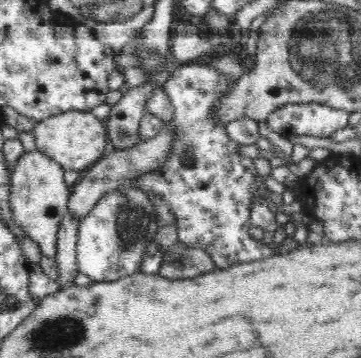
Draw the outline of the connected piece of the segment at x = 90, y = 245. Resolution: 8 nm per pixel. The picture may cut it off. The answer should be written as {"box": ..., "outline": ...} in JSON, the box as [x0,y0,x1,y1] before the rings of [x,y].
{"box":[77,188,158,282],"outline":[[[123,188],[123,191],[115,191],[115,193],[107,193],[102,199],[95,204],[95,207],[87,214],[83,219],[79,220],[78,225],[78,240],[77,240],[77,264],[79,264],[79,271],[84,273],[89,278],[97,282],[107,282],[107,281],[117,281],[127,275],[133,275],[139,272],[139,267],[141,267],[141,261],[145,257],[145,245],[146,241],[149,239],[154,239],[154,235],[157,233],[158,225],[157,218],[155,218],[155,212],[152,210],[151,202],[148,195],[143,193],[141,189],[138,188]]]}

